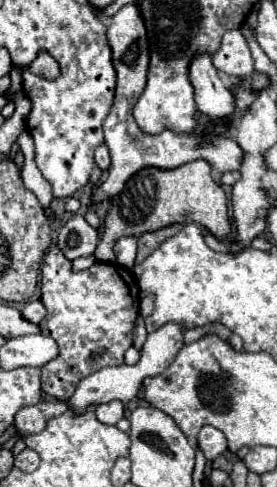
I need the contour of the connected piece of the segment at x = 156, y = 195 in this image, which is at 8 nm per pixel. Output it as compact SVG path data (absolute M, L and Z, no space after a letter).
M195 160L173 170L143 168L127 180L125 188L115 198L111 198L111 210L105 220L107 226L95 250L97 262L107 262L107 256L113 256L115 240L123 236L141 236L143 232L153 232L175 222L197 222L217 238L227 238L231 234L227 194L211 178L211 164L207 160Z

